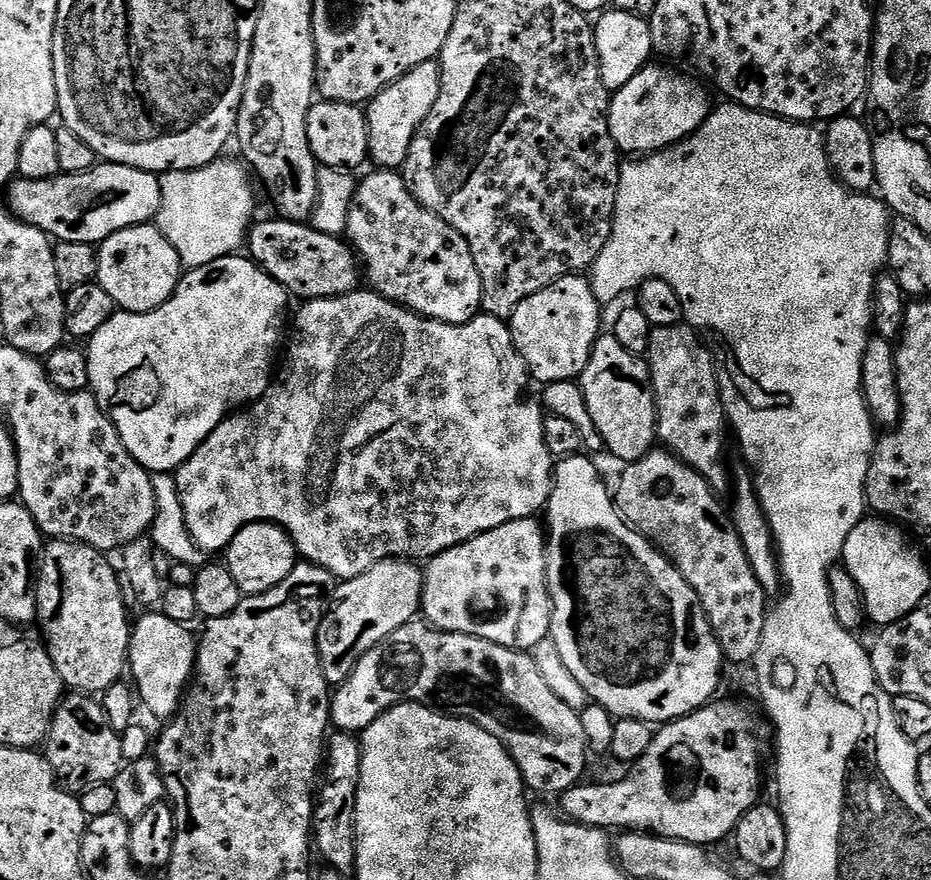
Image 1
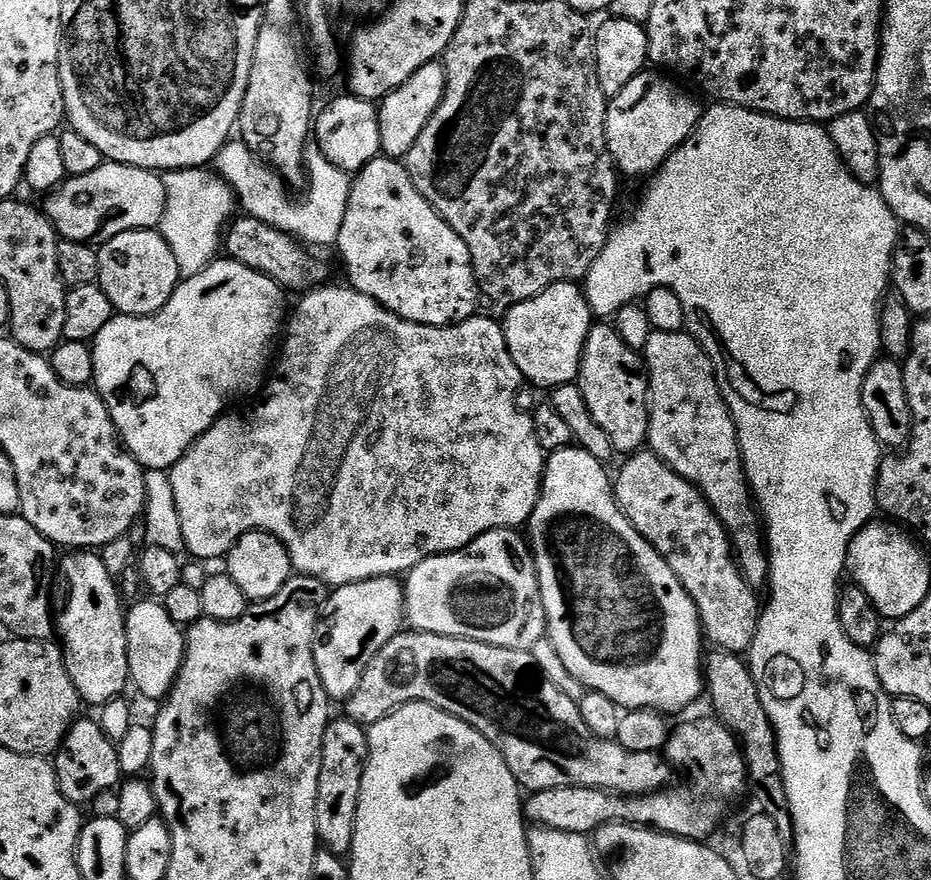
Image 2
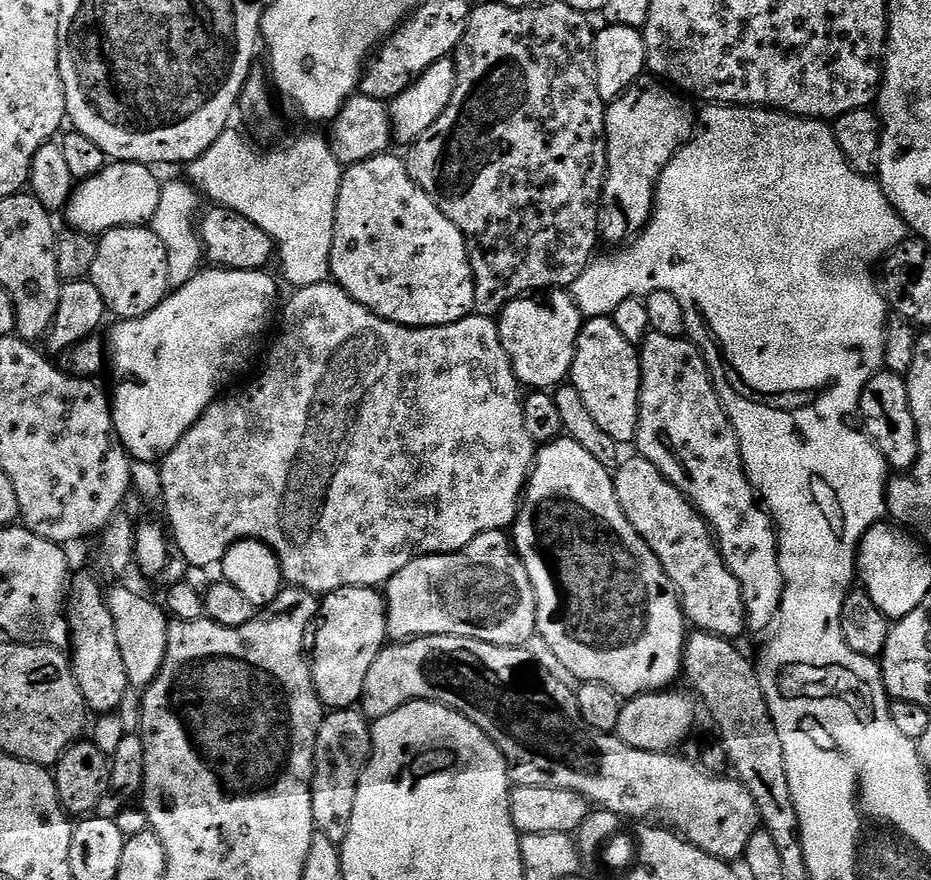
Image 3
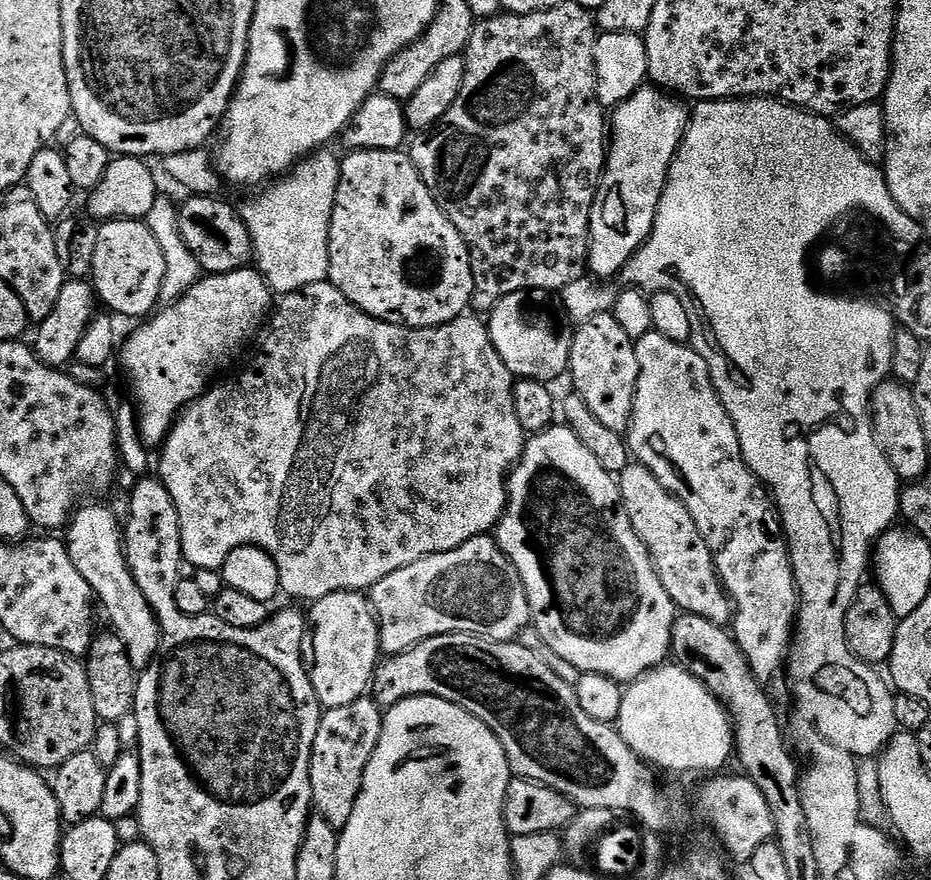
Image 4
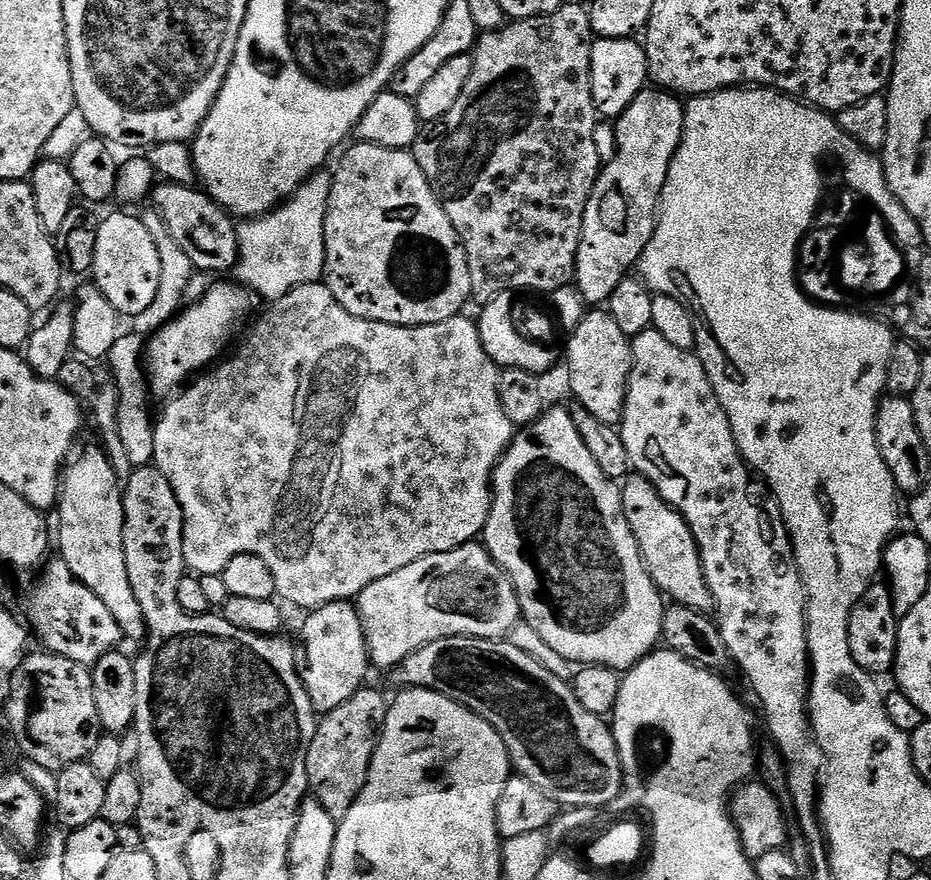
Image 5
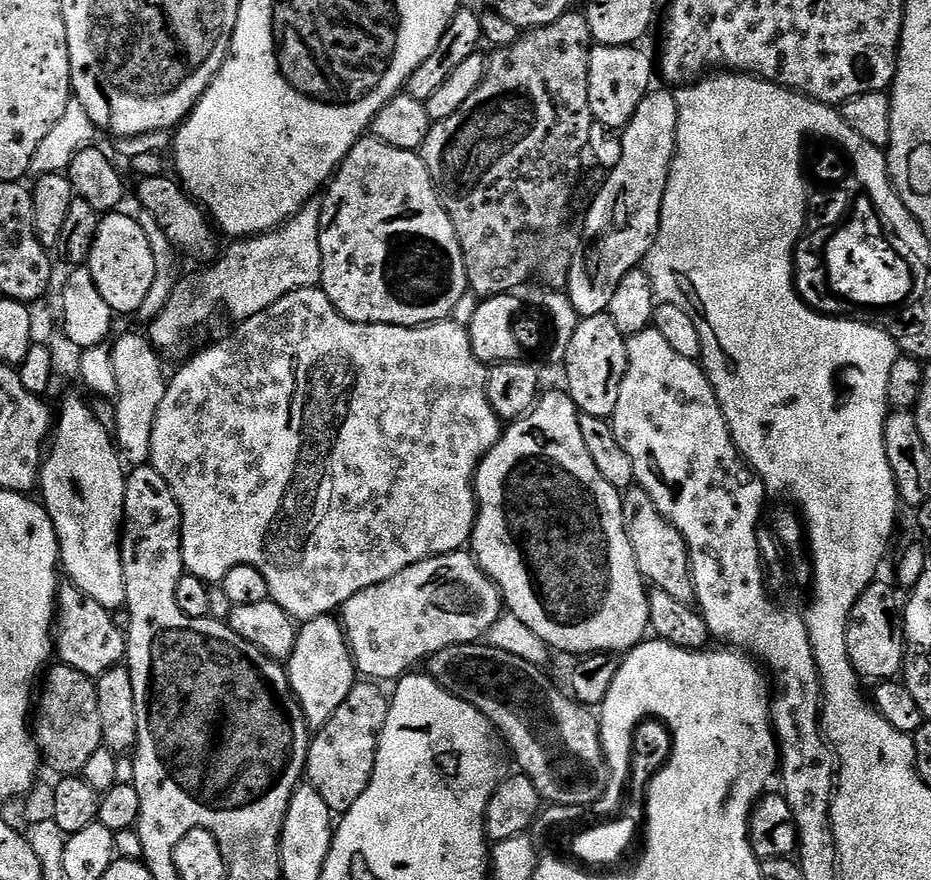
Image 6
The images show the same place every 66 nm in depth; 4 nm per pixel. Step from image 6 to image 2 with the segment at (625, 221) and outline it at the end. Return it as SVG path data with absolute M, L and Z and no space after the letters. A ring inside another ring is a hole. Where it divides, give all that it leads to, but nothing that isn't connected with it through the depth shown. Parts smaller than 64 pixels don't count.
M645 70L626 82L620 93L609 99L606 138L621 177L651 177L696 131L702 107L690 93L683 92L675 84L675 79L667 78L672 79L659 71Z

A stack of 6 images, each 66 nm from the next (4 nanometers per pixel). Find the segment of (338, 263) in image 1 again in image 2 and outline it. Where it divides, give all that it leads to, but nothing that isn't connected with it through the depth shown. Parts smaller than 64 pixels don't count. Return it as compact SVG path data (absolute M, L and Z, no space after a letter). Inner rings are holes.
M247 214L237 215L229 223L222 240L222 248L231 259L250 266L250 270L266 274L285 290L293 288L296 294L303 293L313 286L324 286L329 283L327 262L312 256L311 247L305 246L296 237Z

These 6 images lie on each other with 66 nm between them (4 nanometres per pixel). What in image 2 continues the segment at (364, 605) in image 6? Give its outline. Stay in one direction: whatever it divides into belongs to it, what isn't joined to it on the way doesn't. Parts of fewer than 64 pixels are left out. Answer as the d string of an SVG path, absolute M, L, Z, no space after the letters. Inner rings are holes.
M495 528L486 534L482 534L474 542L470 542L460 552L447 552L441 556L426 558L419 566L407 573L404 615L406 617L407 627L413 632L429 632L430 634L442 634L443 636L457 636L458 638L466 638L467 640L482 642L490 646L509 648L510 650L522 650L523 652L531 650L538 641L545 639L548 623L544 617L542 594L540 593L540 583L538 582L538 574L536 573L536 557L532 555L529 541L517 529Z

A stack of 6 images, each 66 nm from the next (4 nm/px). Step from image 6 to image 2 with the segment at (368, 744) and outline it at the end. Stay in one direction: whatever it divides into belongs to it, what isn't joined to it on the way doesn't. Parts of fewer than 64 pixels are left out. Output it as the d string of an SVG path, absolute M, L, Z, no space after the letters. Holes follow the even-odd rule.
M347 718L329 719L322 738L322 770L318 778L316 839L327 851L344 858L352 851L358 794L362 794L362 774L368 761L368 734L365 725Z

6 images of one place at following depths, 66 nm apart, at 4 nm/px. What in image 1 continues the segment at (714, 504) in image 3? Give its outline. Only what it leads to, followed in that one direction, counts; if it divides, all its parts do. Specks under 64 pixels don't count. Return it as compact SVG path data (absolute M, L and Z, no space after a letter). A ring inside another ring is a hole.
M687 323L653 328L646 359L648 372L652 376L652 393L656 399L656 435L659 443L702 474L713 492L727 493L730 488L730 468L727 463L724 465L726 413L720 400L720 383L716 380L716 361L701 333L688 327Z

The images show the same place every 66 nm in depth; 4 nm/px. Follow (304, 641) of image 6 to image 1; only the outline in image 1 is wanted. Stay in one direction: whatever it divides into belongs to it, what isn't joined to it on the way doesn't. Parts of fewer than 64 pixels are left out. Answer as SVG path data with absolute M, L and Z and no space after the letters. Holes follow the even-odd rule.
M397 558L383 560L352 580L337 583L320 624L316 645L329 685L346 682L354 666L394 630L413 623L422 608L426 572L419 563Z

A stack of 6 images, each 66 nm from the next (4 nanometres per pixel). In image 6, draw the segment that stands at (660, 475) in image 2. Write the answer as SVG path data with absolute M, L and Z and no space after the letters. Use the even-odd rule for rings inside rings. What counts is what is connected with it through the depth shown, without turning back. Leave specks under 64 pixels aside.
M633 486L623 493L622 518L626 526L626 538L634 550L638 570L652 588L661 588L670 594L670 598L691 601L696 595L692 585L692 567L690 554L682 534L654 506L650 494L639 486Z

